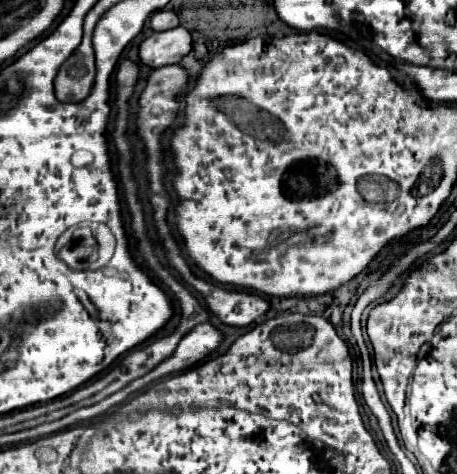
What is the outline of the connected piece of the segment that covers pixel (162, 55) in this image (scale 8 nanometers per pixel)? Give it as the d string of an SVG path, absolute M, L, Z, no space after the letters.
M178 26L168 32L154 32L140 44L140 62L150 68L178 64L182 56L192 50L192 36L186 28Z

